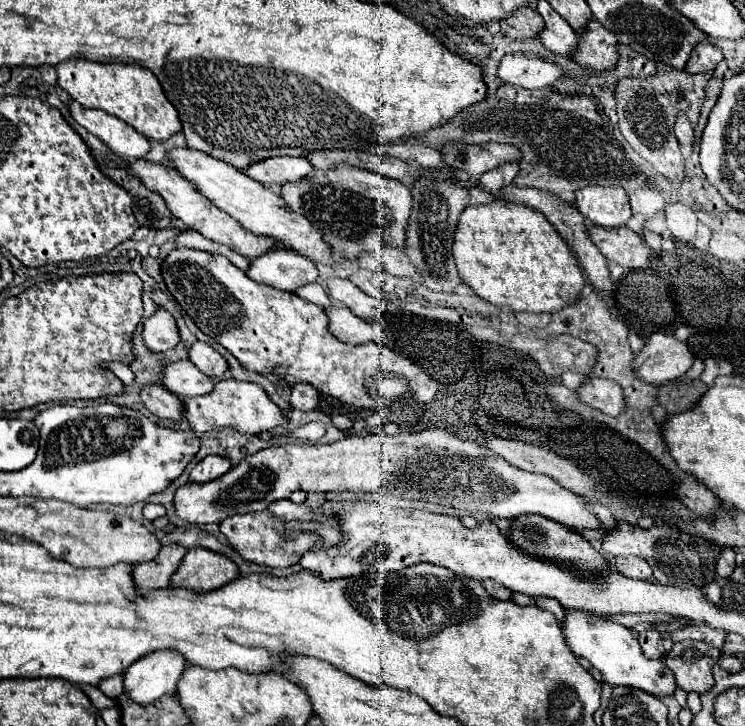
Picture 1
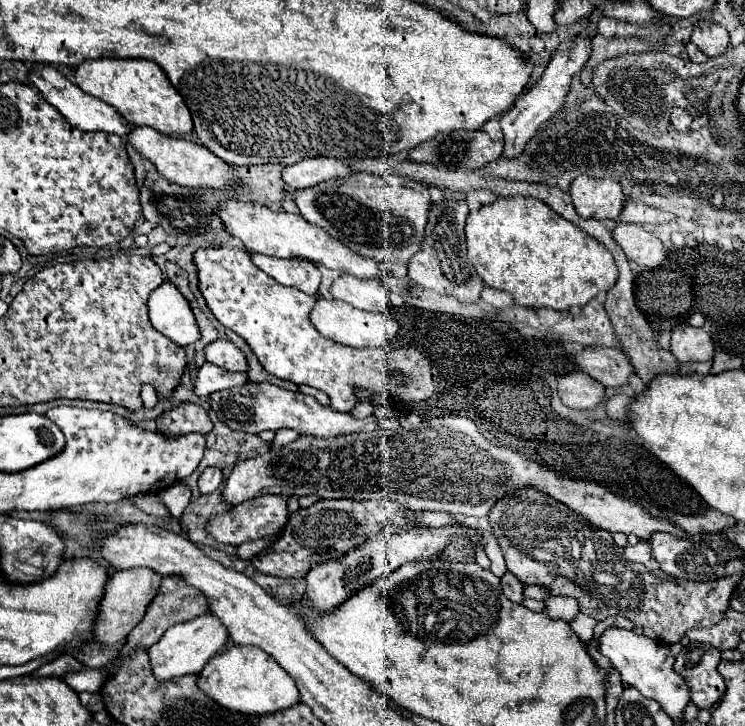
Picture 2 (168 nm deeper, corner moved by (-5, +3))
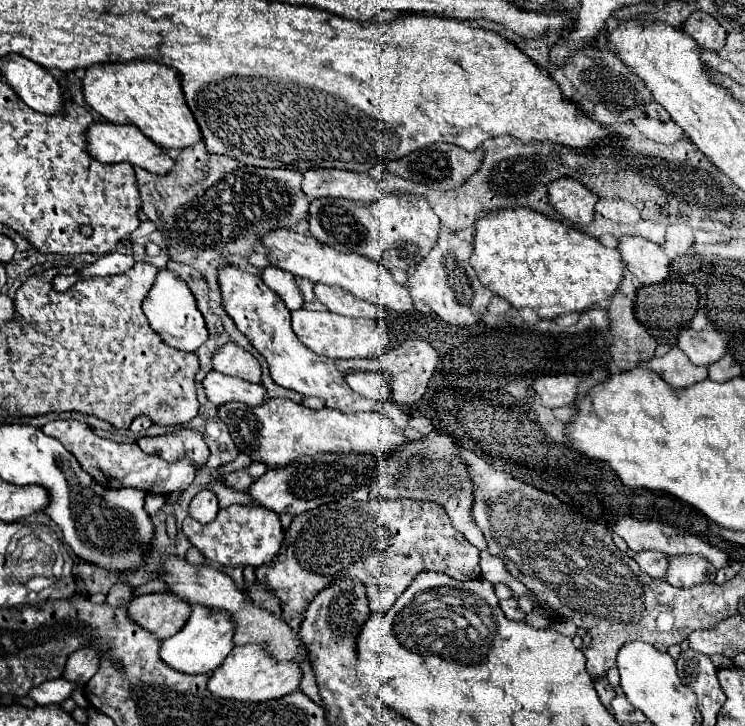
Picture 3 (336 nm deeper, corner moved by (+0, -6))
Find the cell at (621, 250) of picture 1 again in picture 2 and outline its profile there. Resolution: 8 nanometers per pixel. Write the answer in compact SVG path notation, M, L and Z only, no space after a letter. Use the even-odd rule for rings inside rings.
M617 224L613 228L615 242L623 248L625 256L633 262L637 262L641 268L659 268L665 260L663 244L659 238L651 238L651 232L647 232L643 226L637 224Z

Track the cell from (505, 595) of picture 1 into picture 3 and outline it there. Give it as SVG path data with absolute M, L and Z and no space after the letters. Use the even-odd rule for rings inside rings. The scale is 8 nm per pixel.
M514 597L500 601L500 607L502 607L504 615L506 615L508 619L512 619L512 621L524 621L524 617L526 617L526 613L518 607L518 601L516 601Z

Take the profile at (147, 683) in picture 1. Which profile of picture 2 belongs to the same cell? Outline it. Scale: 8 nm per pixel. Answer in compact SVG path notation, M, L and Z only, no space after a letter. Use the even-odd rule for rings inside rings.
M211 614L199 616L199 618L183 622L183 624L175 624L161 636L159 642L155 642L149 648L149 662L151 662L153 676L159 682L169 682L169 680L185 676L185 674L199 674L203 670L203 666L207 664L207 660L211 656L215 656L217 650L225 642L227 642L225 626L219 622L219 618L215 618Z

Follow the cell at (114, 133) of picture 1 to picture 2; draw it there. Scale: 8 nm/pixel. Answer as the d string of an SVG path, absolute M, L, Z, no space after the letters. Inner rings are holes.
M35 64L29 76L31 76L31 82L43 94L43 98L49 104L53 104L73 126L77 126L81 130L89 130L89 132L91 130L103 130L103 132L109 132L109 134L117 134L121 138L131 134L131 126L127 124L127 120L123 116L119 116L115 112L115 108L111 108L111 106L103 104L99 98L93 98L87 92L83 92L77 84L69 82L55 66L51 66L51 64Z

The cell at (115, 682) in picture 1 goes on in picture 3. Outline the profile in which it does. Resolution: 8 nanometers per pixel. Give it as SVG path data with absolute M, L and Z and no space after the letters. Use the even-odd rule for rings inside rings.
M148 593L130 601L128 617L158 639L168 639L184 627L190 605L174 593Z

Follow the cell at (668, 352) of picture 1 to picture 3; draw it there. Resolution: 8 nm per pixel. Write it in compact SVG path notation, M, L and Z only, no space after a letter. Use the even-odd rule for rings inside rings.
M682 329L678 335L678 347L688 355L694 365L704 367L722 359L726 353L726 341L716 329L698 333L694 329Z

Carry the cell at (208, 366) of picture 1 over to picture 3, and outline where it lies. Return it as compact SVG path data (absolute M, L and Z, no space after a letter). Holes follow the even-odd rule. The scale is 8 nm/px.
M228 343L222 347L222 351L218 351L218 355L214 355L214 369L218 373L240 377L250 383L260 383L262 375L260 361L236 343Z

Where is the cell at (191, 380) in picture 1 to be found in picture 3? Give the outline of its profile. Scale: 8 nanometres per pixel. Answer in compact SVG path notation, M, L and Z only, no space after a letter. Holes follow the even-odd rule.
M210 371L210 375L206 375L204 387L206 387L208 399L216 407L230 403L230 401L242 401L248 405L262 405L268 399L264 385L248 383L238 377L226 377L218 371Z

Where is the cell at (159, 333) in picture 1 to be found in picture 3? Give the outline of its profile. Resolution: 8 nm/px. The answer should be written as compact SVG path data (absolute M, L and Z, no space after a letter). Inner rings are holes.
M166 267L158 269L156 281L144 299L144 315L148 317L152 329L162 337L162 341L166 341L166 345L170 345L174 349L196 351L208 339L206 321L196 307L196 299L192 295L190 287L178 273L170 271Z

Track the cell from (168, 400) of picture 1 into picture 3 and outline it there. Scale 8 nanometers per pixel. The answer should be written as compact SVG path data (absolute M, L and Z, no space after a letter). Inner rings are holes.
M190 429L174 431L170 435L162 435L162 437L142 437L136 443L148 455L156 455L166 461L188 459L194 463L196 469L202 469L210 455L202 435L198 435L198 431L190 431Z

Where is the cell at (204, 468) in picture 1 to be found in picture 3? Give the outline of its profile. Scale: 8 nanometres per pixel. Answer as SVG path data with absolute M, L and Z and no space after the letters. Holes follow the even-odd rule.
M204 489L200 491L192 501L190 501L190 507L188 507L188 515L200 523L210 523L216 515L218 515L218 497L214 491L210 489Z

